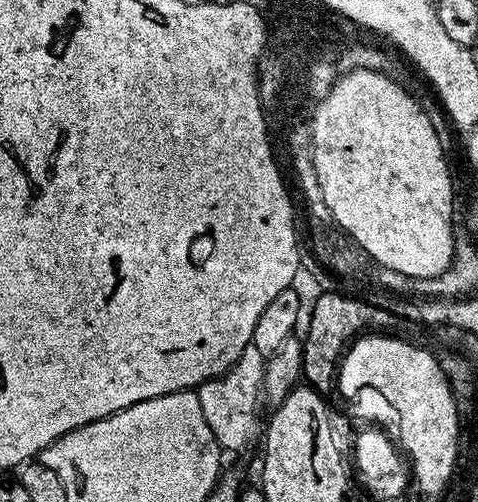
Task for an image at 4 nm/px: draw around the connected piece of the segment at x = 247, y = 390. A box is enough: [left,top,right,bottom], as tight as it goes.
[196,343,266,450]

